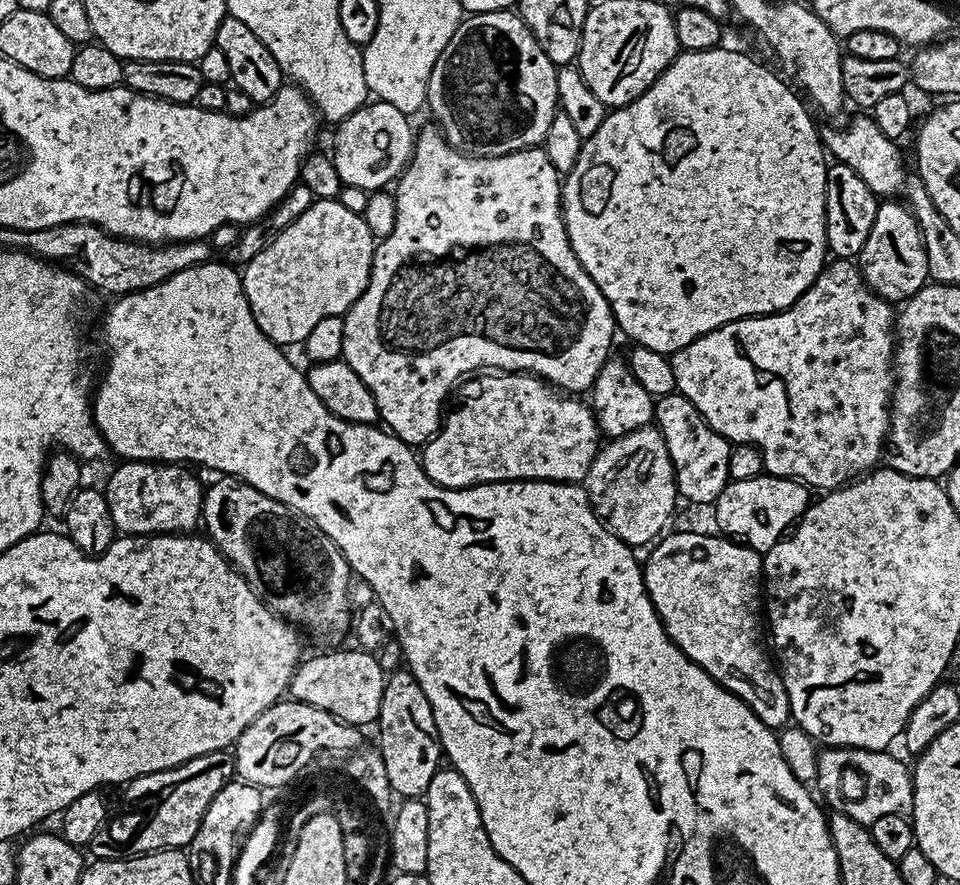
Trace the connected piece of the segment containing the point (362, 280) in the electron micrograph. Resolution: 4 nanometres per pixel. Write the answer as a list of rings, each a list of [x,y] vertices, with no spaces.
[[[340,198],[313,199],[312,204],[290,226],[276,233],[249,264],[243,265],[242,279],[244,293],[248,299],[250,310],[254,314],[254,322],[258,322],[258,330],[266,334],[276,344],[303,345],[314,326],[327,316],[341,316],[348,307],[366,290],[372,259],[376,253],[377,241],[370,234],[370,226],[366,226],[363,215],[352,208],[347,208]]]

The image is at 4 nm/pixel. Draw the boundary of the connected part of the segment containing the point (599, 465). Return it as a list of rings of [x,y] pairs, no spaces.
[[[648,425],[607,441],[591,464],[584,481],[584,489],[596,516],[606,524],[608,531],[614,533],[624,544],[639,548],[638,546],[647,547],[653,543],[665,531],[664,526],[670,518],[676,500],[678,501],[673,463],[670,462],[669,450],[659,428]]]

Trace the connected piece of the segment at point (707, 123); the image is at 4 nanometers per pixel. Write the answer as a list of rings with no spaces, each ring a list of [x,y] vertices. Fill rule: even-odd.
[[[727,46],[697,52],[681,51],[676,61],[637,100],[609,111],[602,126],[598,126],[598,131],[585,140],[578,154],[578,162],[574,162],[574,170],[563,177],[562,207],[570,246],[578,262],[582,262],[586,274],[590,274],[598,290],[602,290],[617,329],[625,332],[637,345],[671,354],[682,350],[702,334],[735,320],[783,312],[816,281],[817,274],[826,267],[826,178],[830,167],[826,149],[821,133],[816,133],[812,125],[811,114],[804,109],[805,101],[773,72],[763,68],[758,61],[751,60],[746,53],[735,52]]]

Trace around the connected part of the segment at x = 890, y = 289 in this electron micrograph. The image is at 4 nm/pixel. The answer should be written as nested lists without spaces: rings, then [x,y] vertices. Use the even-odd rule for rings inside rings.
[[[888,198],[877,207],[870,238],[866,238],[866,246],[862,246],[858,257],[858,267],[868,287],[889,302],[909,300],[919,288],[929,283],[924,239],[907,203]]]

